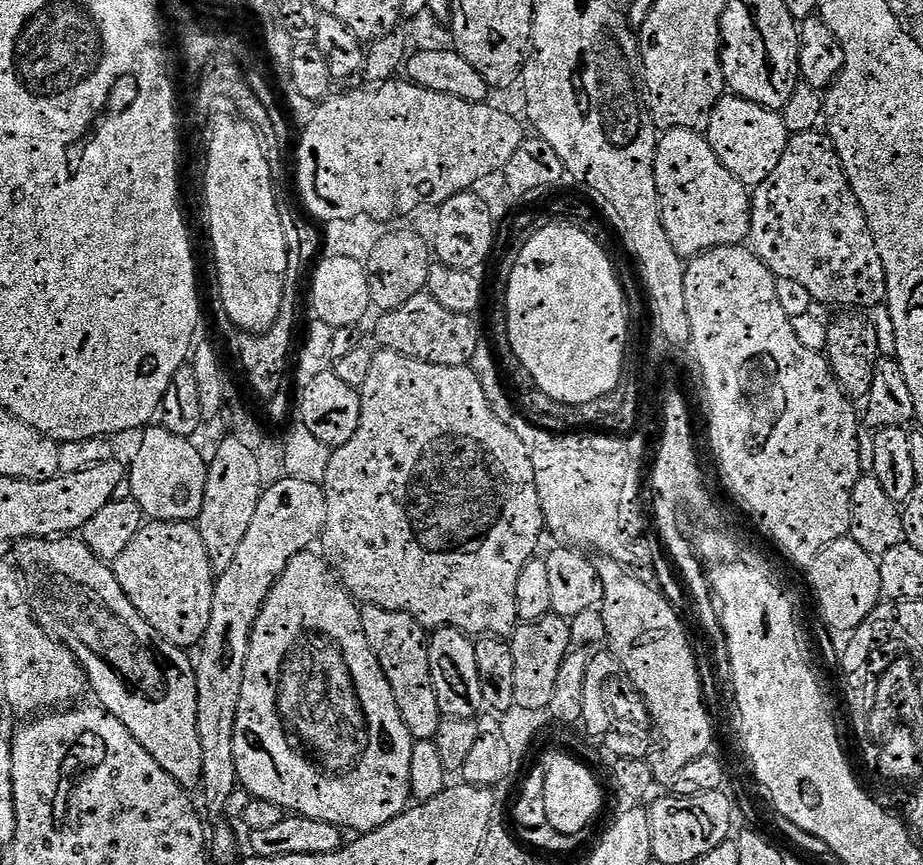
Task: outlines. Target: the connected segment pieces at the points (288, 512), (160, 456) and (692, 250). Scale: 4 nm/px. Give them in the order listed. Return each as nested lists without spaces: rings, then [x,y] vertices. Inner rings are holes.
[[[283,478],[277,484],[263,489],[258,502],[258,510],[254,510],[254,518],[250,521],[250,530],[246,530],[246,538],[242,538],[242,546],[234,554],[230,566],[219,573],[212,589],[212,613],[210,626],[206,630],[199,645],[200,663],[194,668],[194,674],[208,674],[212,665],[237,663],[243,668],[248,657],[248,643],[252,637],[252,628],[256,624],[258,614],[272,592],[276,580],[286,570],[286,566],[296,556],[307,553],[312,543],[319,541],[324,535],[324,525],[329,523],[330,509],[326,506],[323,487],[314,480],[297,480]]]
[[[148,426],[136,448],[136,457],[126,478],[132,487],[132,500],[153,520],[196,522],[200,519],[206,494],[209,461],[191,439],[176,436],[166,427]],[[157,427],[157,428],[156,428]]]
[[[669,128],[659,137],[656,189],[660,195],[660,219],[674,250],[682,258],[695,258],[711,248],[736,246],[749,239],[752,219],[749,189],[722,166],[699,131]]]

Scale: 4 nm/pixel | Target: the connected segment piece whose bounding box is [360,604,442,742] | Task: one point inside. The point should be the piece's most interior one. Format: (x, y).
(398, 640)

